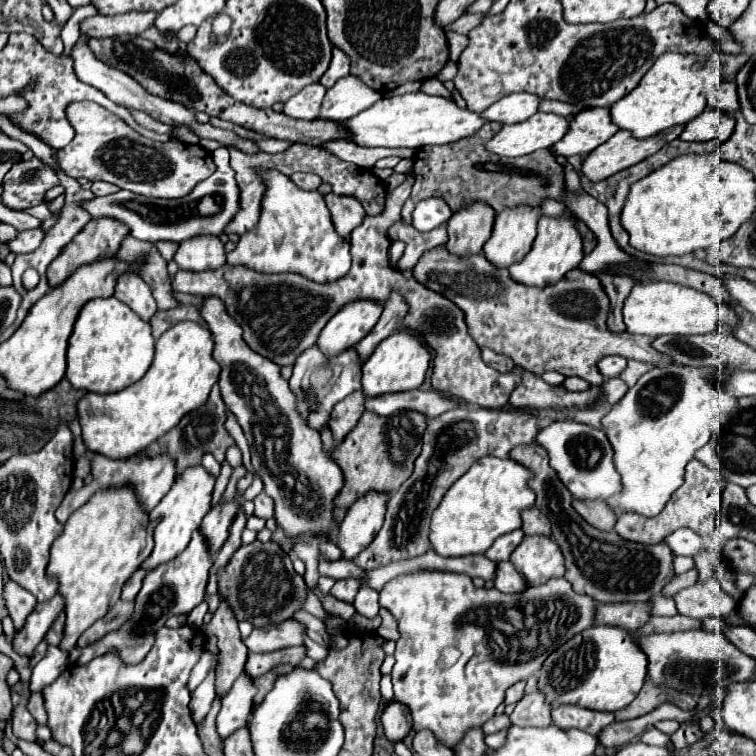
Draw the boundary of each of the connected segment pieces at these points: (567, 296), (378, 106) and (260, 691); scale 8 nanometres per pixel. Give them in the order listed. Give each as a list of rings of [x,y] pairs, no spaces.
[[[441,245],[421,257],[413,269],[413,277],[421,285],[445,295],[465,313],[469,333],[479,347],[489,347],[495,353],[507,355],[515,361],[515,365],[531,373],[543,375],[547,371],[557,371],[565,377],[581,377],[591,385],[601,385],[603,377],[599,375],[597,363],[607,355],[621,355],[655,367],[663,367],[667,363],[673,365],[667,355],[653,349],[651,337],[629,333],[611,335],[605,325],[609,301],[603,285],[591,273],[573,269],[555,285],[525,287],[521,283],[513,283],[507,269],[489,265],[483,253],[457,257]]]
[[[405,93],[399,97],[383,97],[373,103],[369,109],[361,111],[353,119],[343,123],[349,133],[349,141],[361,147],[411,147],[419,149],[425,145],[445,145],[457,139],[475,135],[477,129],[485,123],[479,113],[473,113],[465,107],[457,107],[455,101],[445,97],[417,93]]]
[[[269,671],[269,673],[265,673],[265,675],[261,675],[261,677],[255,679],[257,695],[255,695],[255,701],[253,701],[253,709],[255,709],[257,703],[261,703],[261,699],[263,699],[271,689],[273,689],[273,683],[275,683],[277,677],[279,677],[279,675],[277,675],[275,671]]]

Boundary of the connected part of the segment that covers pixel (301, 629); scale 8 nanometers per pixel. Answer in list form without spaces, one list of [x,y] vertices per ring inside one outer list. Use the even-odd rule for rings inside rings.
[[[287,619],[285,623],[271,623],[269,627],[255,627],[247,639],[243,639],[245,647],[251,653],[267,653],[293,645],[301,645],[305,635],[305,625],[299,621]]]

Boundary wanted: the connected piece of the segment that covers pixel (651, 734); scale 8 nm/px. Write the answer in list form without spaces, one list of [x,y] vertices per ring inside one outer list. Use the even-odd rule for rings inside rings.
[[[656,728],[645,731],[641,737],[641,741],[649,745],[654,744],[656,746],[666,747],[670,742],[670,737],[661,733]]]

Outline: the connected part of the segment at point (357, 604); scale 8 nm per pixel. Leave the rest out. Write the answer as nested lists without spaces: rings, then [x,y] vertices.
[[[361,587],[353,601],[353,607],[359,615],[373,619],[379,613],[379,593],[371,587]]]

